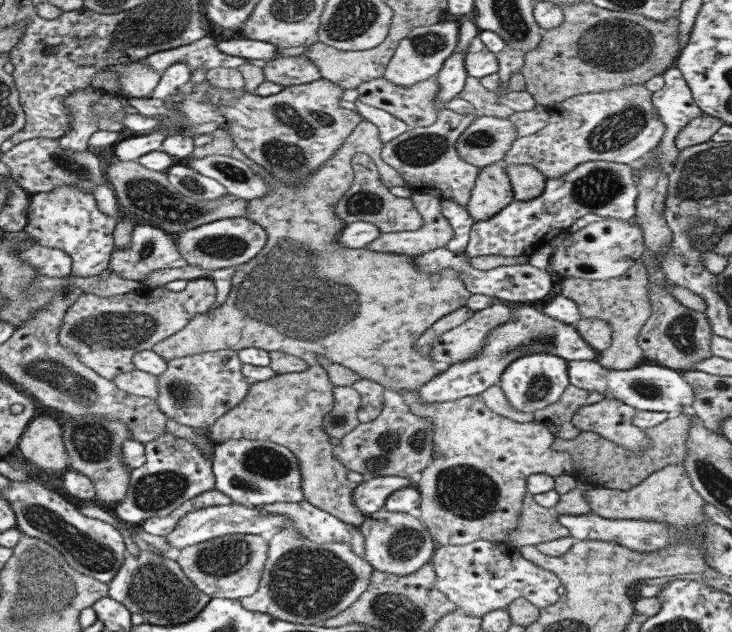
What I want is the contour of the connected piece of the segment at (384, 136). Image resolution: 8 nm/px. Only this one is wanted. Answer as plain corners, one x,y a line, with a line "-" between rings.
358,99
354,103
356,106
355,112
358,112
364,120
372,122
378,128
379,137
383,144
394,140
410,128
402,120
395,118
388,112
370,107

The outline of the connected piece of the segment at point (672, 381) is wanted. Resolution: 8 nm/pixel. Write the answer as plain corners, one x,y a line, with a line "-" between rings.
597,361
568,362
569,383
592,391
597,398
619,400
638,411
667,412
669,415
682,414
694,402
692,387
682,378
682,372
655,365
642,365
631,370
608,370

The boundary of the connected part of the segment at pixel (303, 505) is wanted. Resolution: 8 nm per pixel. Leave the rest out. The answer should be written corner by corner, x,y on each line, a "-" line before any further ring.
306,499
295,503
263,504
255,507
287,516
289,521
285,528
297,530
312,542
347,542
354,554
365,559
365,540
359,527
338,520
332,514
316,508
316,505
310,504

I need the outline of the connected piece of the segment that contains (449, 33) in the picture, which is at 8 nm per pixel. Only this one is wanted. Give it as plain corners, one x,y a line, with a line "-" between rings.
440,20
430,26
419,26
412,29
397,46
393,57
387,64
384,79
404,89
414,86
416,83
436,77
444,61
453,54
458,42
459,27
456,22

